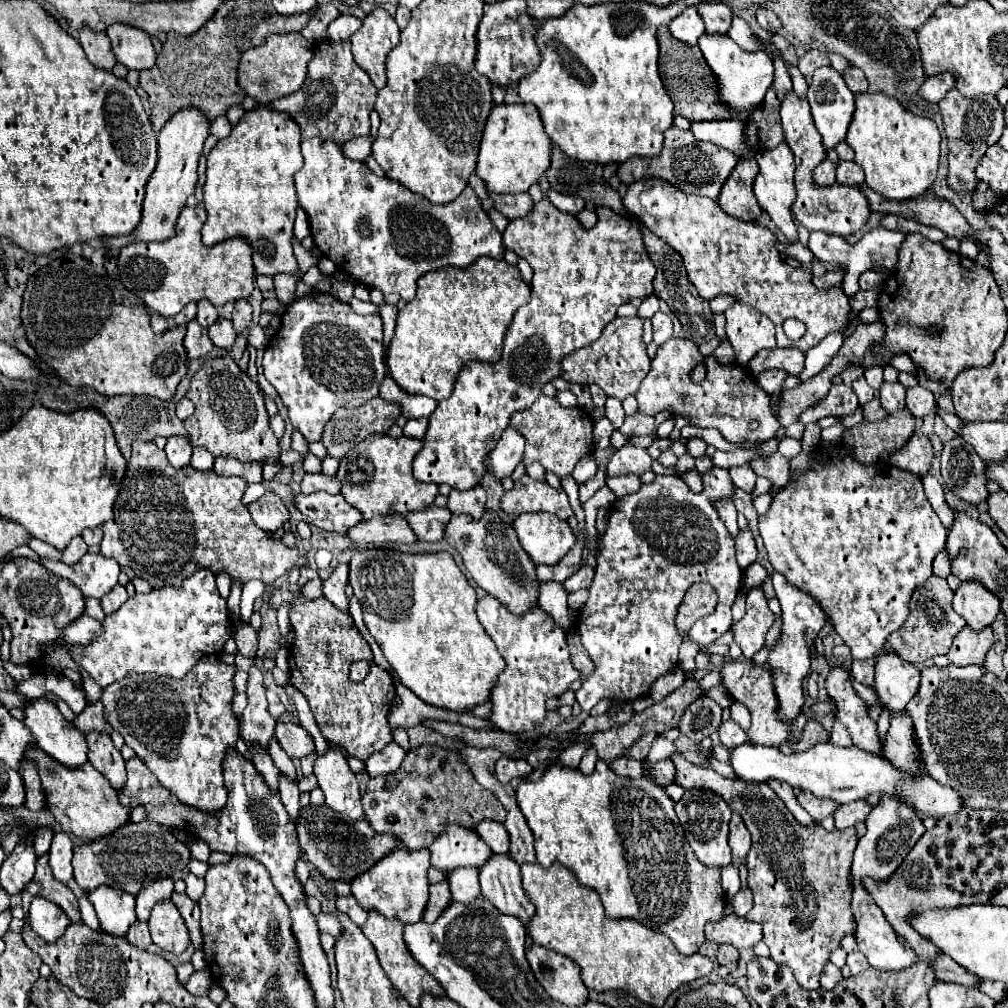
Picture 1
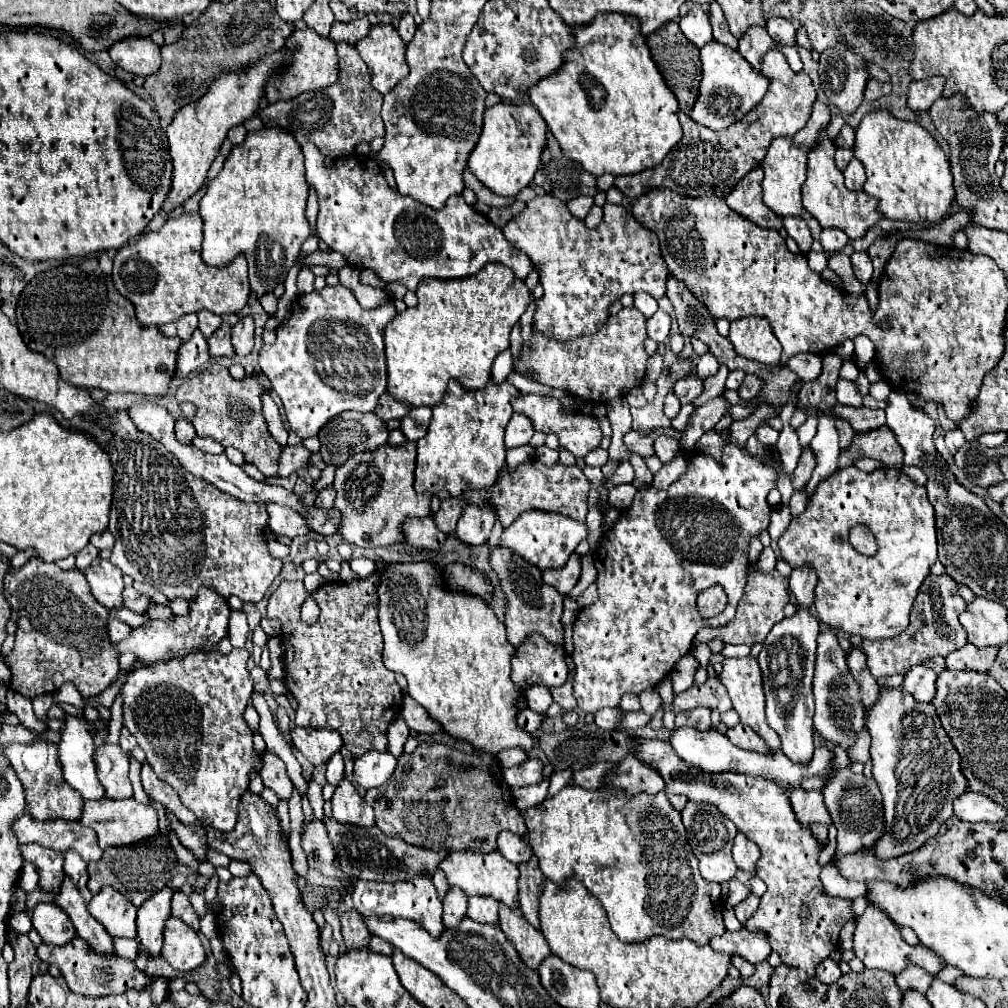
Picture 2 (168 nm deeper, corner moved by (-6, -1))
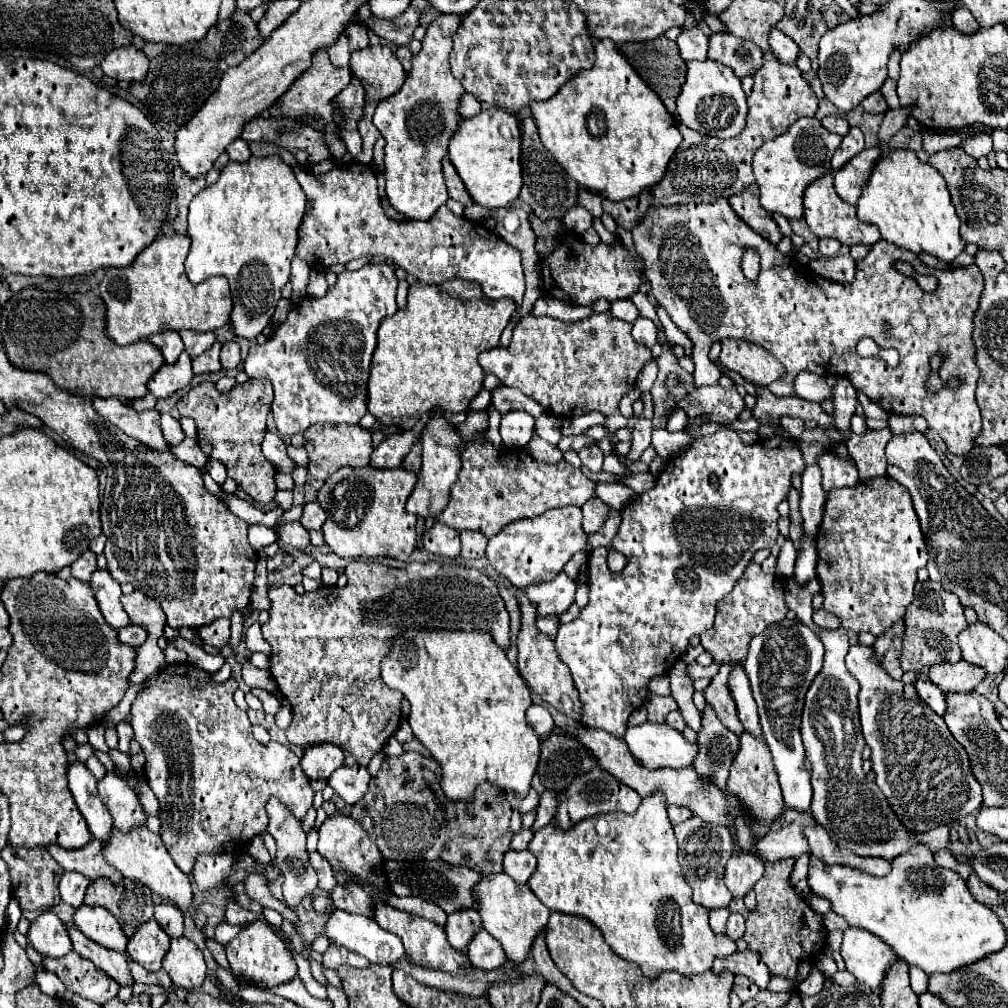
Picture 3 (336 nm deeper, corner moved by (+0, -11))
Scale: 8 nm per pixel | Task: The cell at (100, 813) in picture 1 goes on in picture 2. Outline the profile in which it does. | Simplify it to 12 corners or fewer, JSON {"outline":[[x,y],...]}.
{"outline":[[84,799],[78,819],[102,849],[158,833],[158,813],[130,799]]}

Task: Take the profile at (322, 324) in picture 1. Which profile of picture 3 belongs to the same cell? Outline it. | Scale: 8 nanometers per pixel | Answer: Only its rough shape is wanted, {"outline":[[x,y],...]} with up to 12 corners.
{"outline":[[394,267],[344,271],[254,345],[282,437],[358,424]]}

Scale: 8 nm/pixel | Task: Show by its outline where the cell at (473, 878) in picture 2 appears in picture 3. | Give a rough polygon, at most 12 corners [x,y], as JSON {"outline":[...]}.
{"outline":[[484,875],[484,929],[524,963],[550,911],[528,885]]}

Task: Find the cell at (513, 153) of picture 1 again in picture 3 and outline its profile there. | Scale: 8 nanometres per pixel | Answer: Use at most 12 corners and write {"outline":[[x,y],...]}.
{"outline":[[514,113],[458,125],[448,157],[472,201],[508,207],[522,189]]}

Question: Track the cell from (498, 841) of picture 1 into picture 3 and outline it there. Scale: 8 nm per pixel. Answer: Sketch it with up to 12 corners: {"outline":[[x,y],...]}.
{"outline":[[508,851],[504,873],[526,883],[536,871],[530,851]]}

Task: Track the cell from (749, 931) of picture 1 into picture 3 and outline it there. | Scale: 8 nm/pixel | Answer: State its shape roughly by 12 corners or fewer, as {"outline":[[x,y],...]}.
{"outline":[[738,951],[720,957],[712,973],[730,971],[766,989],[770,973],[758,953]]}

